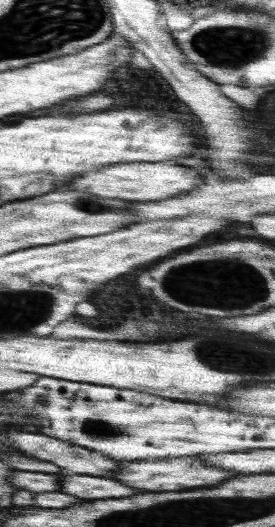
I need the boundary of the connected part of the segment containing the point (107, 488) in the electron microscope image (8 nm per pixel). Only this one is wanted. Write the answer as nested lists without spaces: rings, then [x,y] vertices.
[[[72,474],[72,476],[64,476],[62,482],[62,492],[72,494],[72,496],[84,496],[84,498],[128,498],[134,496],[142,490],[126,486],[122,482],[110,480],[110,478],[98,478],[98,476],[80,476],[80,474]]]

